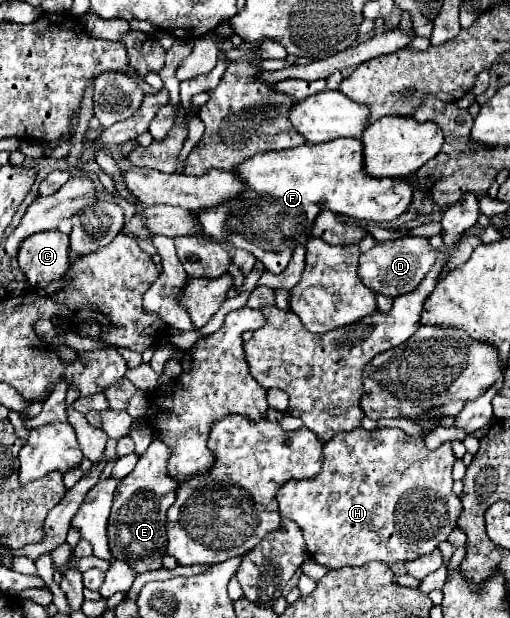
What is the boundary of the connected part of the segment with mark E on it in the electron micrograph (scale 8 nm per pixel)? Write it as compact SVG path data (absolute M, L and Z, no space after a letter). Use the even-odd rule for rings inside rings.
M152 441L148 451L138 459L134 471L118 485L114 493L114 505L108 521L108 545L112 559L122 559L132 565L136 573L162 569L162 557L166 555L166 511L176 497L176 481L168 477L166 461L170 449L160 441Z

